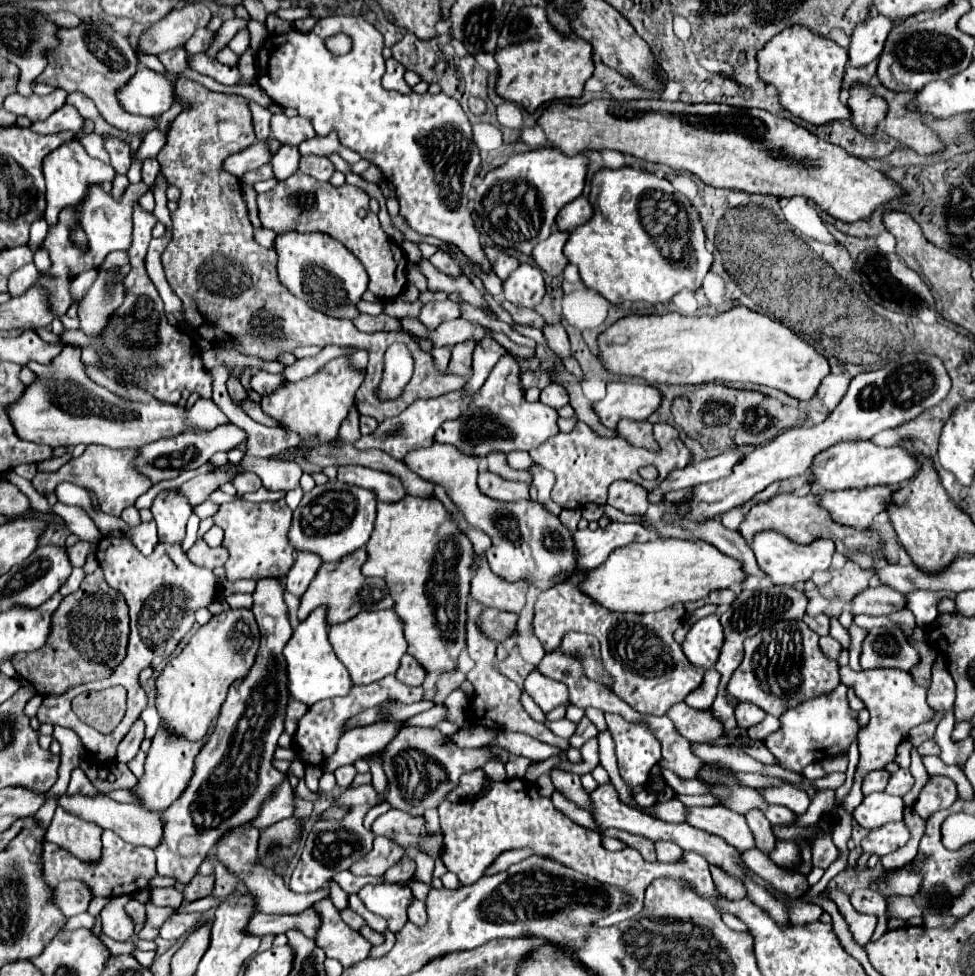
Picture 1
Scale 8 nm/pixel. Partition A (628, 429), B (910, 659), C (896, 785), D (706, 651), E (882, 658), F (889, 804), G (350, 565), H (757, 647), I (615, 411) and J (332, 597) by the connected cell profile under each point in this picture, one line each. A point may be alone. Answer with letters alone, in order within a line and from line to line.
A
B E
C
D
F
G J
H
I

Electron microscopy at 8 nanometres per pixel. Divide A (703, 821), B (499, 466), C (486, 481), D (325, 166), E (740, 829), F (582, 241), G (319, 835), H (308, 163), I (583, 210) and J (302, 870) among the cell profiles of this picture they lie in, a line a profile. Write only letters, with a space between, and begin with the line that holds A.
A E
B
C
D H
F
G J
I

